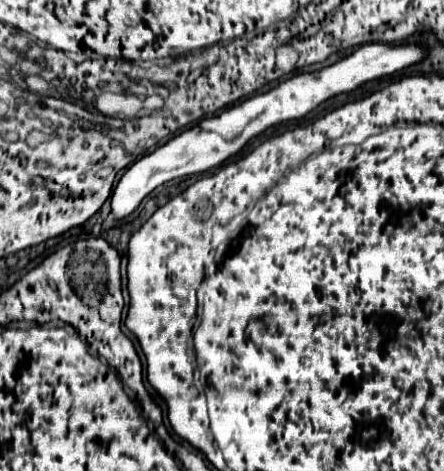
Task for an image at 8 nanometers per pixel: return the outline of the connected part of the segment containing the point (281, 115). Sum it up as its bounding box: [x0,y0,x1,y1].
[111,44,425,220]

